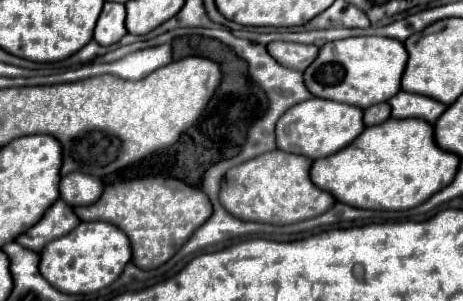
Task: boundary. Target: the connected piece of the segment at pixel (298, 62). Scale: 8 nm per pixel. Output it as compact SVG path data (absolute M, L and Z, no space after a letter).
M270 42L266 50L276 58L282 66L290 66L292 70L304 72L312 60L318 56L316 46L308 44L294 44L294 42Z

